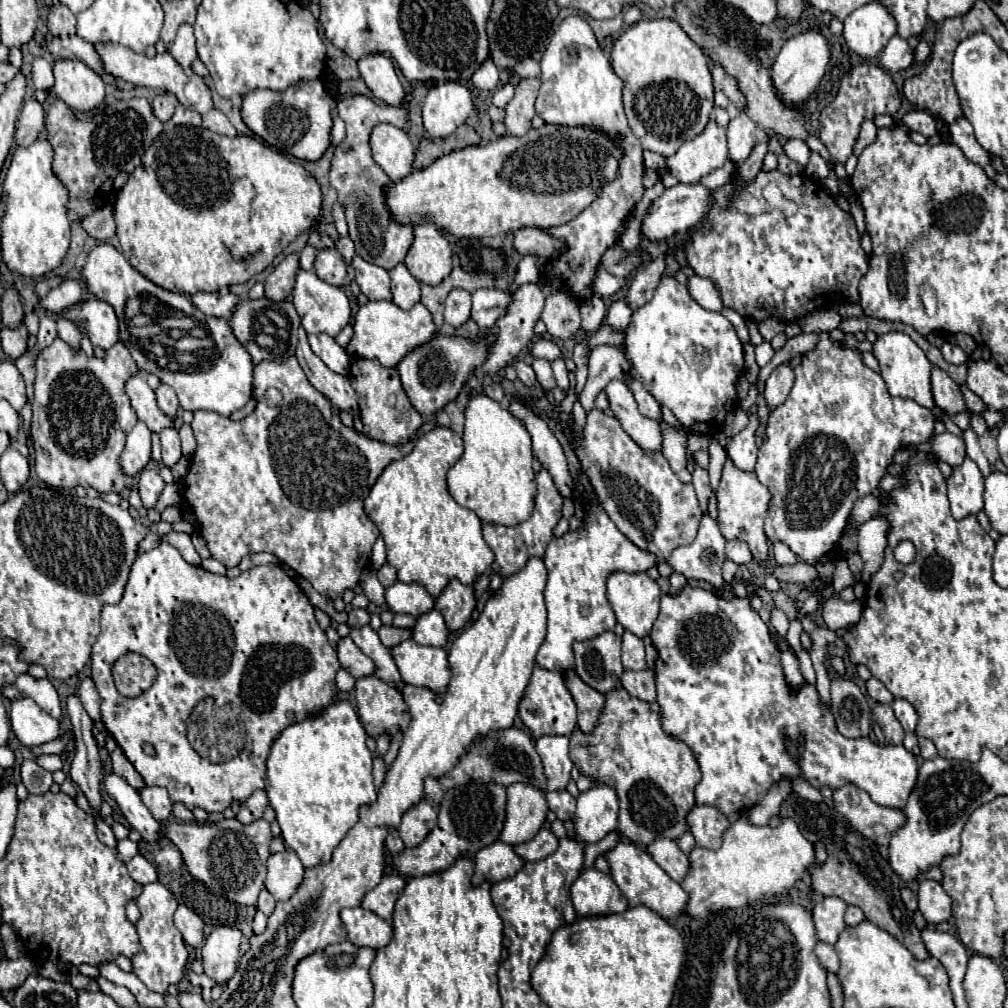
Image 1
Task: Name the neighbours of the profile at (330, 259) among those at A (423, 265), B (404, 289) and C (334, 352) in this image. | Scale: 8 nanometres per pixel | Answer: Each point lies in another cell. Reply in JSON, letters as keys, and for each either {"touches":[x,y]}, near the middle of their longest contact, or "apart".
{"A":"apart","B":"apart","C":"apart"}

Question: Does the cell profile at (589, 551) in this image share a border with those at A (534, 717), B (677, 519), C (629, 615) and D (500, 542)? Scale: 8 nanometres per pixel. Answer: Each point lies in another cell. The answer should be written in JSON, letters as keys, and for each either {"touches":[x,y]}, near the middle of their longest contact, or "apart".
{"A":{"touches":[547,668]},"B":{"touches":[614,522]},"C":{"touches":[606,588]},"D":{"touches":[547,547]}}

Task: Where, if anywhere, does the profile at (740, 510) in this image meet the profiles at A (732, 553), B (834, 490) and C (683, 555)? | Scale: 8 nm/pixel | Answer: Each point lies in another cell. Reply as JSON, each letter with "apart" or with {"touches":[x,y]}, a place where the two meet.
{"A":{"touches":[745,542]},"B":{"touches":[768,504]},"C":{"touches":[720,530]}}

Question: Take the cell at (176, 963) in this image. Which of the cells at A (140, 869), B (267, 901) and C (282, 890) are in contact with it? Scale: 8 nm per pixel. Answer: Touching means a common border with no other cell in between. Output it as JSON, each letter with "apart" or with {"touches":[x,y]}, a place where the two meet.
{"A":{"touches":[151,882]},"B":"apart","C":"apart"}

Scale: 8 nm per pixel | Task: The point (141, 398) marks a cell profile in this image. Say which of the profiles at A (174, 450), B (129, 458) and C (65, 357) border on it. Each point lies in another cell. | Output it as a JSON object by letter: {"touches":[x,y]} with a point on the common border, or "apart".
{"A":{"touches":[167,427]},"B":{"touches":[146,425]},"C":{"touches":[129,397]}}

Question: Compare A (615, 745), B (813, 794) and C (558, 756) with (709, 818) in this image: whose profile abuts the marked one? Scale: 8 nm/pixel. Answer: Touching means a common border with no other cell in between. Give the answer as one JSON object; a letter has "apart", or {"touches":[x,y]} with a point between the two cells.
{"A":{"touches":[687,815]},"B":"apart","C":"apart"}

